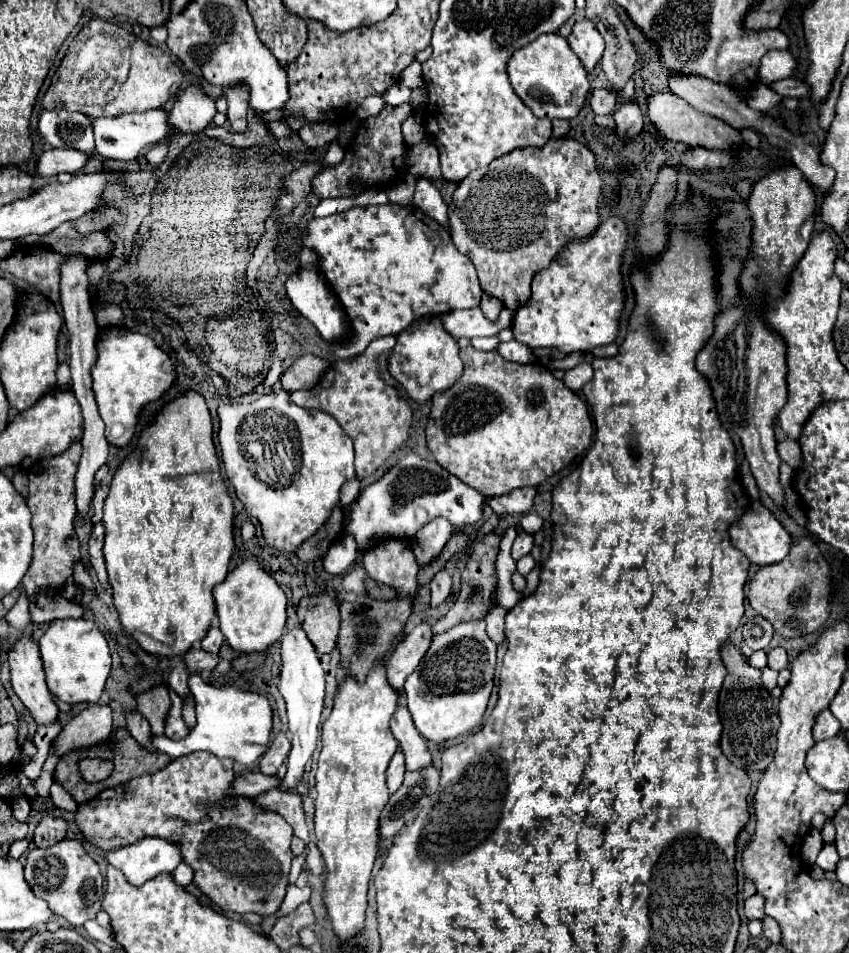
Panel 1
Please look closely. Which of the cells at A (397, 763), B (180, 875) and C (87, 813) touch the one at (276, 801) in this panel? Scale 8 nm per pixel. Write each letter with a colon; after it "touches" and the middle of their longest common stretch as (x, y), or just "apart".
A: apart
B: apart
C: touches (275, 811)

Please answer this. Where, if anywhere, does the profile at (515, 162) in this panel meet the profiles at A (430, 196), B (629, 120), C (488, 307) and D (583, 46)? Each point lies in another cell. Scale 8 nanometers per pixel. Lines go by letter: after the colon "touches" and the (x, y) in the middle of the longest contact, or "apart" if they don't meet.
A: touches (447, 216)
B: apart
C: touches (495, 297)
D: apart

